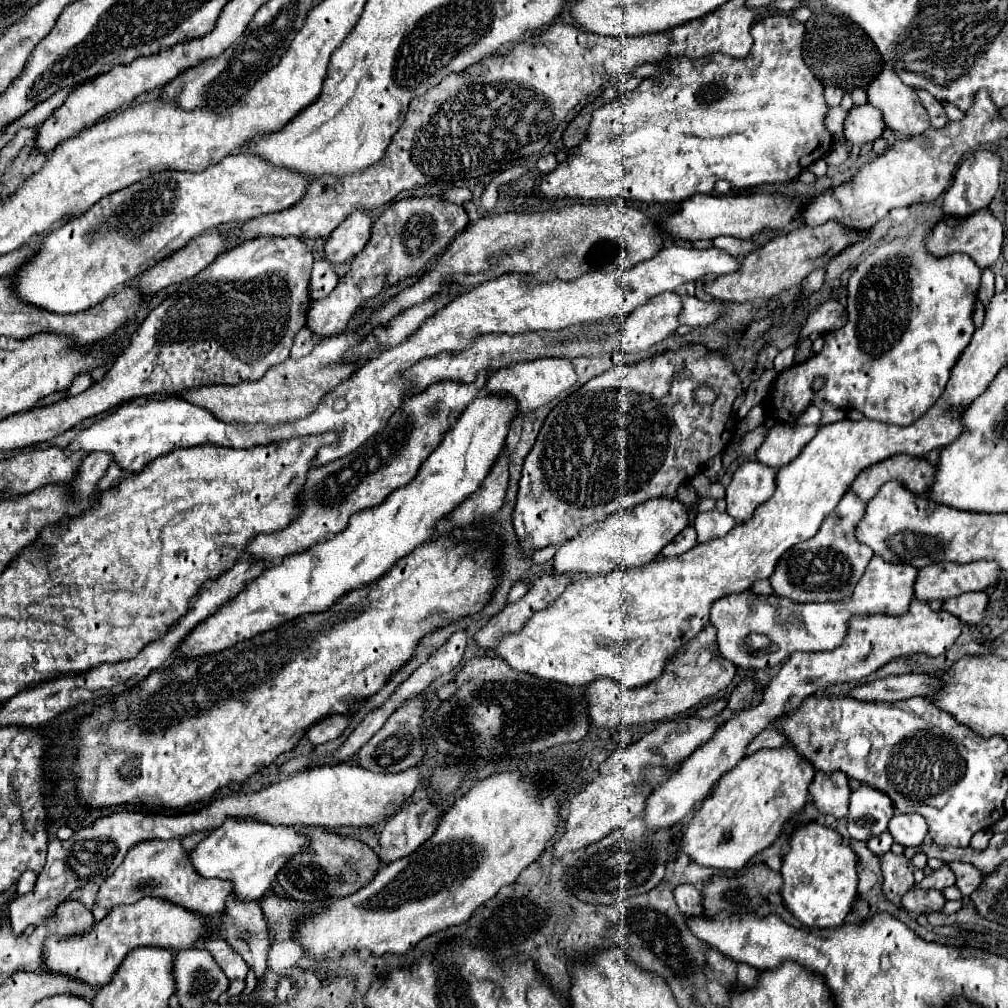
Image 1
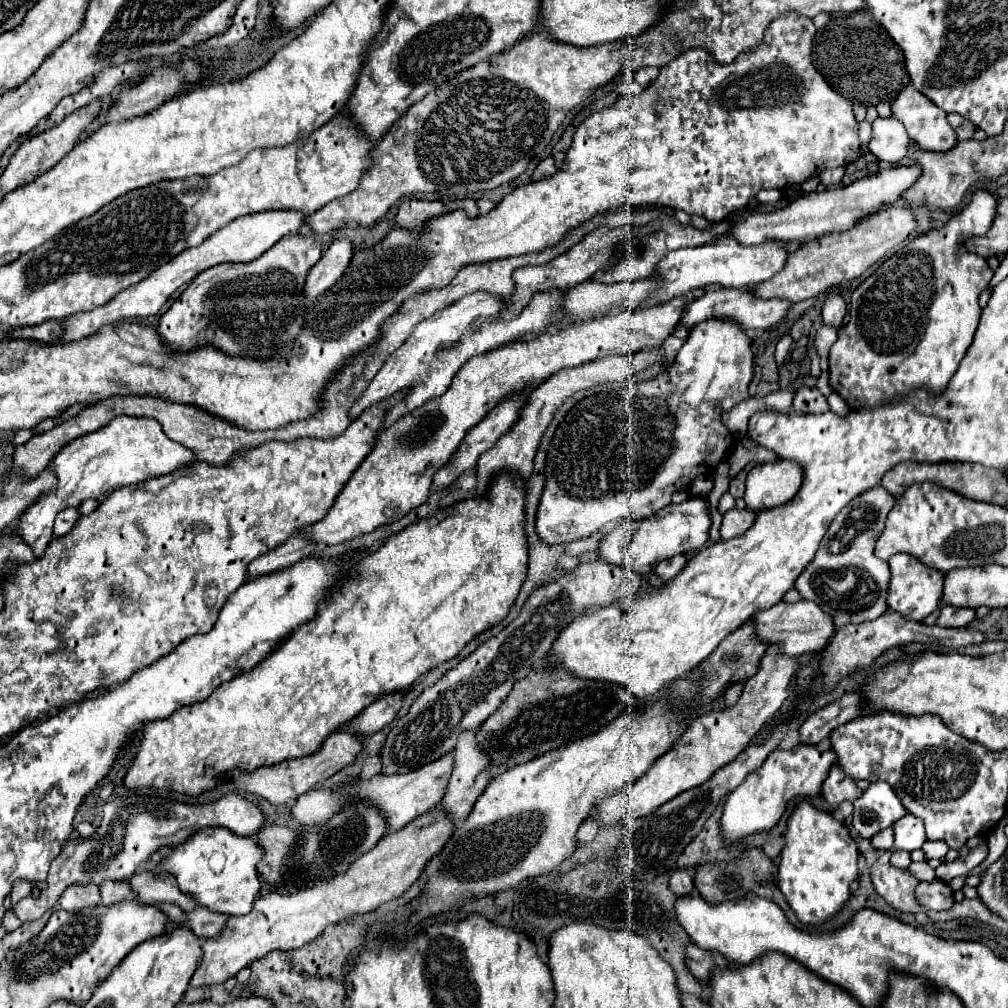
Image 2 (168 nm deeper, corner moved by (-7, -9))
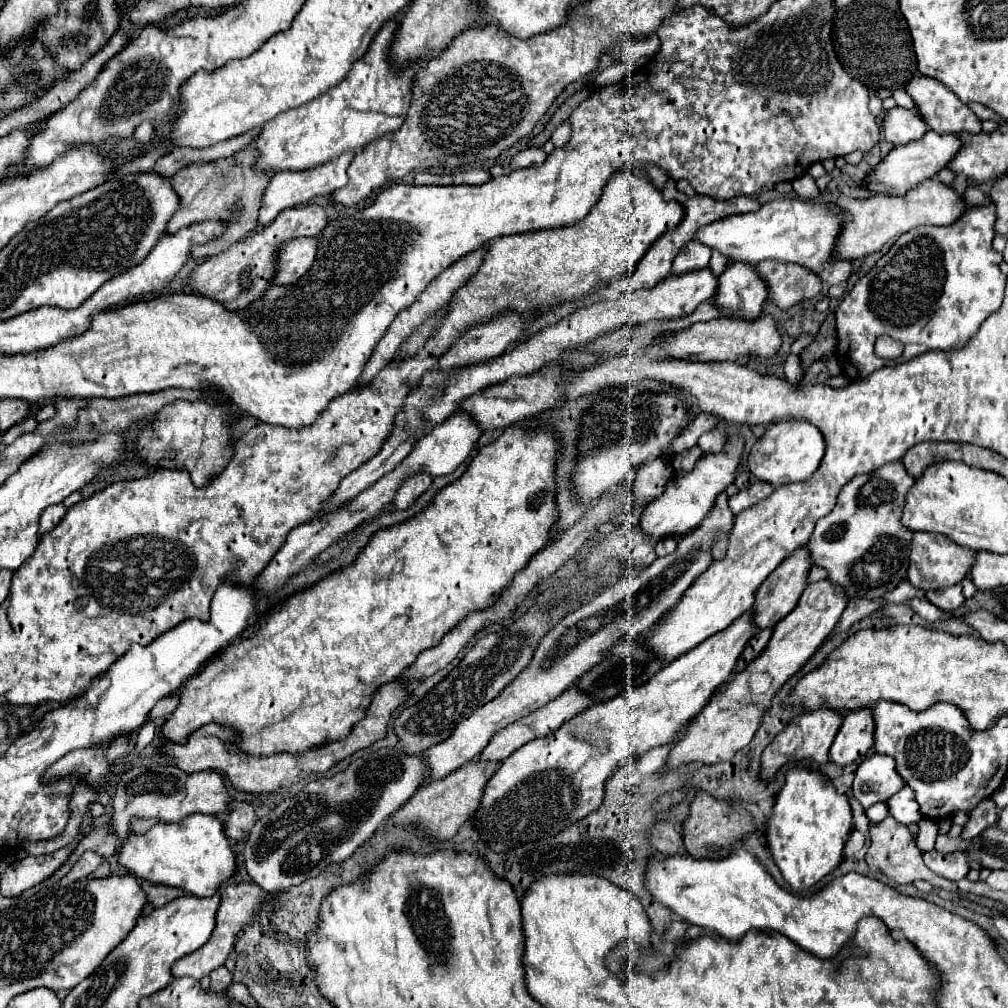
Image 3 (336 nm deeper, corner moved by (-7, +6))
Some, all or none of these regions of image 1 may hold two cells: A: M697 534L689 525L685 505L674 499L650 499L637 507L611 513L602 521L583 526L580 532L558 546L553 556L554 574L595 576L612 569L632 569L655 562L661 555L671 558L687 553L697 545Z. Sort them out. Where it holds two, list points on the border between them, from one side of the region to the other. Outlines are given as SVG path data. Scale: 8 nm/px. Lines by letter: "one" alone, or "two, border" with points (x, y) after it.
A: two, border (688, 525), (660, 551), (661, 554)

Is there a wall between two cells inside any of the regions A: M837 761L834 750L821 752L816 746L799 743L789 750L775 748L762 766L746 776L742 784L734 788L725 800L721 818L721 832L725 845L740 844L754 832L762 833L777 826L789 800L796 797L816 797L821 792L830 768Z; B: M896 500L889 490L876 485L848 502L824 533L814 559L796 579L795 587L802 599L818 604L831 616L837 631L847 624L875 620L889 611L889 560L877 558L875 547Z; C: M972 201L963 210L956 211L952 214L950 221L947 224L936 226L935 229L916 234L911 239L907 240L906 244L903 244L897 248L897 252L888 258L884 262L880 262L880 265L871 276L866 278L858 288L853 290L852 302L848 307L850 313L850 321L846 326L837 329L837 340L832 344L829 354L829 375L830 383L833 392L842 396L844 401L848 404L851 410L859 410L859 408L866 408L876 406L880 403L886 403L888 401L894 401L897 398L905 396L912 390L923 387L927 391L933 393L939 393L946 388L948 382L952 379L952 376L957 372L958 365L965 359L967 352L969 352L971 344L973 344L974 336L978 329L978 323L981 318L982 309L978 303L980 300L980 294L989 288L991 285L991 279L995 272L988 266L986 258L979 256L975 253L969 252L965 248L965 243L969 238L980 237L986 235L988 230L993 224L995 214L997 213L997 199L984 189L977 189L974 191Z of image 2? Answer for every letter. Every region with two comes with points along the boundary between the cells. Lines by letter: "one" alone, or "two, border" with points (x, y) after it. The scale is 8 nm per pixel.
A: one
B: one
C: one

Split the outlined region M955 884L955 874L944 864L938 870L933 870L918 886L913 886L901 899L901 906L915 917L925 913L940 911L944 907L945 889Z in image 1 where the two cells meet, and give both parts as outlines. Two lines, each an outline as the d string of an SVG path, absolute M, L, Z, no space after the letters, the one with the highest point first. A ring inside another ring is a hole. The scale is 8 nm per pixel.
M944 864L938 870L933 870L931 875L926 876L918 886L923 890L934 890L943 894L945 889L953 884L955 884L955 874L949 869L948 864Z
M913 886L901 899L901 906L915 917L925 913L940 911L944 907L945 897L939 891L923 890L919 886Z

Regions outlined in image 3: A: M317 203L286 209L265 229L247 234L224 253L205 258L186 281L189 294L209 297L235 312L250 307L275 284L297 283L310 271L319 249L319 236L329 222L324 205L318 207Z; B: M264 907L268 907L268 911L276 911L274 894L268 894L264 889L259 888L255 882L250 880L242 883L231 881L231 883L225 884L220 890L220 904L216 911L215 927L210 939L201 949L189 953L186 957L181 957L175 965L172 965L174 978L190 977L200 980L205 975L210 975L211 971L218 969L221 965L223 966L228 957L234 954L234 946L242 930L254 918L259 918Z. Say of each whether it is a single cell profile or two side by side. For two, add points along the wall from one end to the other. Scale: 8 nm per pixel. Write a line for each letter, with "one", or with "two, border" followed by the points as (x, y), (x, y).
A: two, border (318, 238), (298, 237), (280, 246), (273, 278), (275, 283)
B: one

